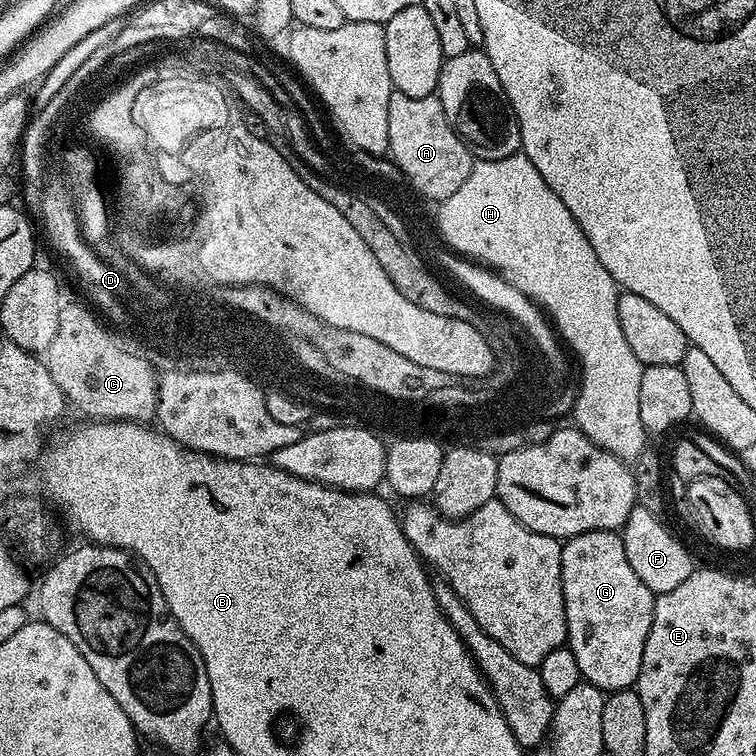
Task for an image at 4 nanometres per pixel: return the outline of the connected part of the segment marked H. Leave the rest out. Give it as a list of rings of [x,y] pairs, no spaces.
[[[523,154],[497,160],[476,160],[470,170],[470,178],[466,178],[466,182],[462,182],[462,186],[458,186],[458,190],[454,190],[454,194],[450,194],[450,198],[439,202],[436,226],[443,243],[452,252],[465,258],[471,258],[473,261],[503,274],[513,284],[523,289],[547,313],[555,331],[568,344],[575,359],[576,356],[580,359],[580,392],[578,388],[574,396],[574,403],[570,408],[571,419],[576,419],[573,420],[575,427],[590,437],[598,447],[614,454],[619,460],[635,461],[650,440],[649,433],[645,432],[642,426],[642,414],[638,414],[638,390],[642,390],[642,374],[645,365],[640,364],[638,358],[634,358],[634,350],[630,350],[626,337],[622,335],[622,326],[618,326],[618,285],[614,282],[614,278],[610,278],[610,270],[606,270],[606,266],[602,266],[602,262],[598,262],[598,254],[594,254],[594,246],[590,246],[586,234],[582,234],[582,226],[578,226],[578,222],[574,222],[574,214],[570,214],[570,210],[566,210],[562,198],[558,198],[558,194],[554,194],[554,190],[550,190],[550,186],[546,186],[546,178],[542,178],[542,174],[538,174],[538,170],[534,170],[534,162],[530,162],[530,158],[526,158]]]

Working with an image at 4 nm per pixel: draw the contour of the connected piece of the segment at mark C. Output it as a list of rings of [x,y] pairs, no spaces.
[[[65,303],[61,307],[58,334],[54,334],[54,342],[50,342],[46,363],[50,378],[54,378],[58,390],[62,390],[65,401],[93,421],[148,422],[156,415],[157,373],[148,373],[144,363],[124,355],[117,347],[113,329],[87,303]]]

